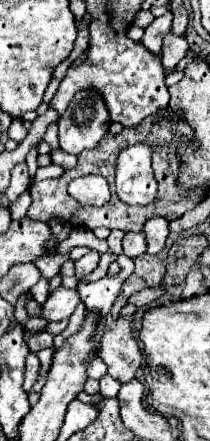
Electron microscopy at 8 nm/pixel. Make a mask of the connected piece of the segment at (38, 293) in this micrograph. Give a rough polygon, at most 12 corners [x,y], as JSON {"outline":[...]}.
{"outline":[[41,278],[30,290],[40,304],[48,298],[48,282]]}

